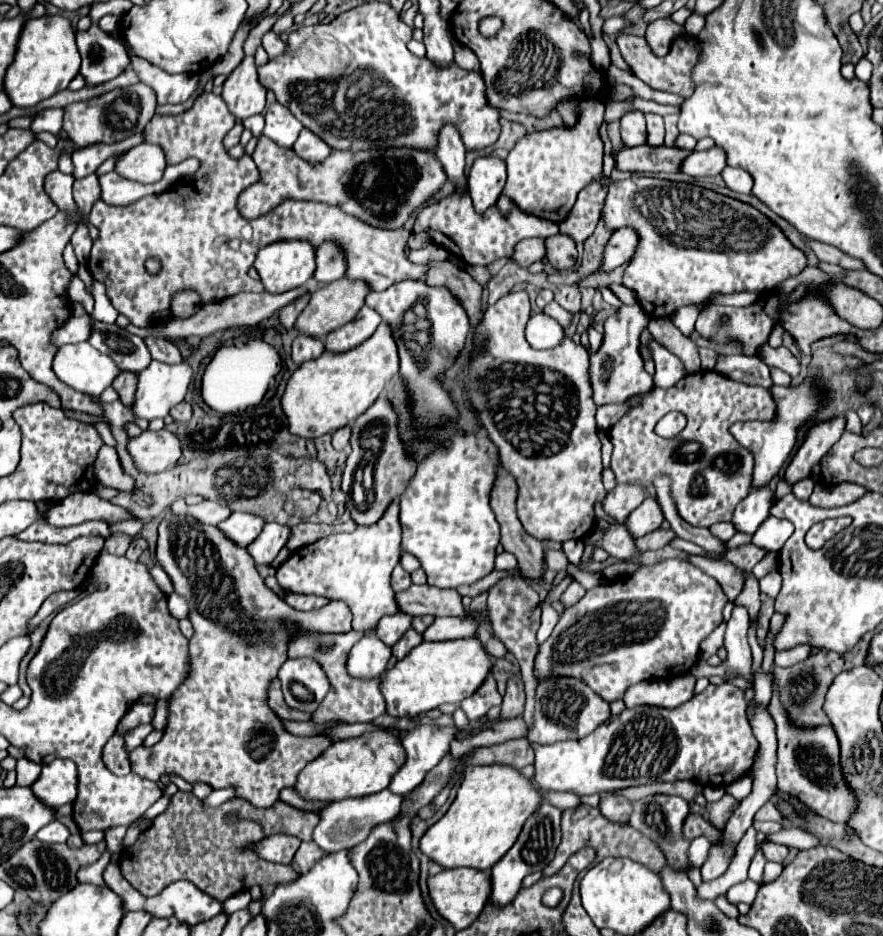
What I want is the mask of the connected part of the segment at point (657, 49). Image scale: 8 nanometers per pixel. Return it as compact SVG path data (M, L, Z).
M670 18L654 20L646 28L646 40L656 56L666 56L670 52L674 38L678 38L682 34L684 34L684 28L676 22L672 22Z

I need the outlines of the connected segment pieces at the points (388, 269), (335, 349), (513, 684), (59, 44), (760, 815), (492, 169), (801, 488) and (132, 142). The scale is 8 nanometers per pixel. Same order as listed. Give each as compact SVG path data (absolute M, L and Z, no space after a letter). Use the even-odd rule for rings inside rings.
M202 92L194 100L192 108L182 114L154 116L152 122L144 128L144 142L158 144L164 150L168 164L178 164L186 156L200 158L200 170L190 178L190 184L174 184L166 192L144 196L130 206L106 206L102 200L98 200L94 208L90 210L88 220L98 228L98 238L94 240L92 252L88 258L90 274L94 280L106 286L106 296L112 302L112 306L120 314L124 314L134 326L146 328L150 324L150 316L158 310L168 310L172 296L184 290L198 292L202 298L202 304L214 304L218 300L226 300L240 292L264 292L264 286L258 280L252 280L248 276L248 268L254 264L256 252L260 248L280 240L306 240L314 248L318 248L318 244L326 240L334 240L334 244L338 244L338 248L344 248L344 254L346 254L346 278L362 280L368 284L370 290L386 290L388 286L404 278L414 278L414 280L424 278L426 266L416 266L404 256L404 246L408 240L408 232L404 228L378 230L360 222L354 216L344 214L336 206L328 206L320 202L286 200L284 204L268 212L266 216L260 216L256 220L244 220L240 212L236 210L236 198L246 186L258 180L258 168L252 158L234 160L224 150L222 138L234 126L234 122L236 120L228 112L228 106L222 100L222 96L214 96L212 92ZM180 226L188 228L190 234L176 238L176 230ZM148 258L158 258L162 262L162 270L154 276L146 270Z
M364 306L358 312L358 318L354 318L348 324L344 324L342 328L330 332L324 338L324 346L332 354L348 352L348 350L360 346L364 340L368 340L376 332L376 328L378 328L380 322L382 322L382 318L372 308Z
M510 676L506 682L506 694L502 700L502 718L520 716L524 708L524 682L522 676Z
M56 14L56 16L42 16L30 18L24 24L24 30L18 40L16 58L6 70L4 90L16 108L34 108L38 102L54 96L68 88L68 84L80 72L80 54L76 48L76 34L70 22Z
M770 800L766 802L754 816L754 820L774 820L774 822L780 822L780 812L776 808L776 804Z
M478 158L468 174L468 192L478 214L496 204L506 182L506 164L498 158Z
M804 478L804 480L800 480L798 484L792 486L792 492L794 492L794 496L796 496L798 500L806 502L806 500L810 498L810 494L812 494L812 488L814 488L814 482L812 482L810 478Z
M142 132L130 136L122 142L114 142L114 144L92 144L92 146L84 146L84 148L76 148L72 152L72 164L74 164L72 176L74 178L84 178L88 174L94 174L96 168L104 160L108 160L116 154L122 154L122 152L134 148L140 142L142 142Z

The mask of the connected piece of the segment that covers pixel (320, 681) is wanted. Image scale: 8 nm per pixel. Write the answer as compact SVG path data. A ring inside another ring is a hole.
M288 658L278 670L278 680L282 684L286 704L304 712L314 712L330 688L326 672L310 658ZM294 684L302 684L308 690L308 700L298 700L292 694Z

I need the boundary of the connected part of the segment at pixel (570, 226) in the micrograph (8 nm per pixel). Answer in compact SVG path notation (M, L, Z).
M588 184L580 194L578 200L570 212L570 216L560 224L562 234L570 234L576 242L584 242L596 228L600 220L600 208L604 202L604 188L594 184Z

